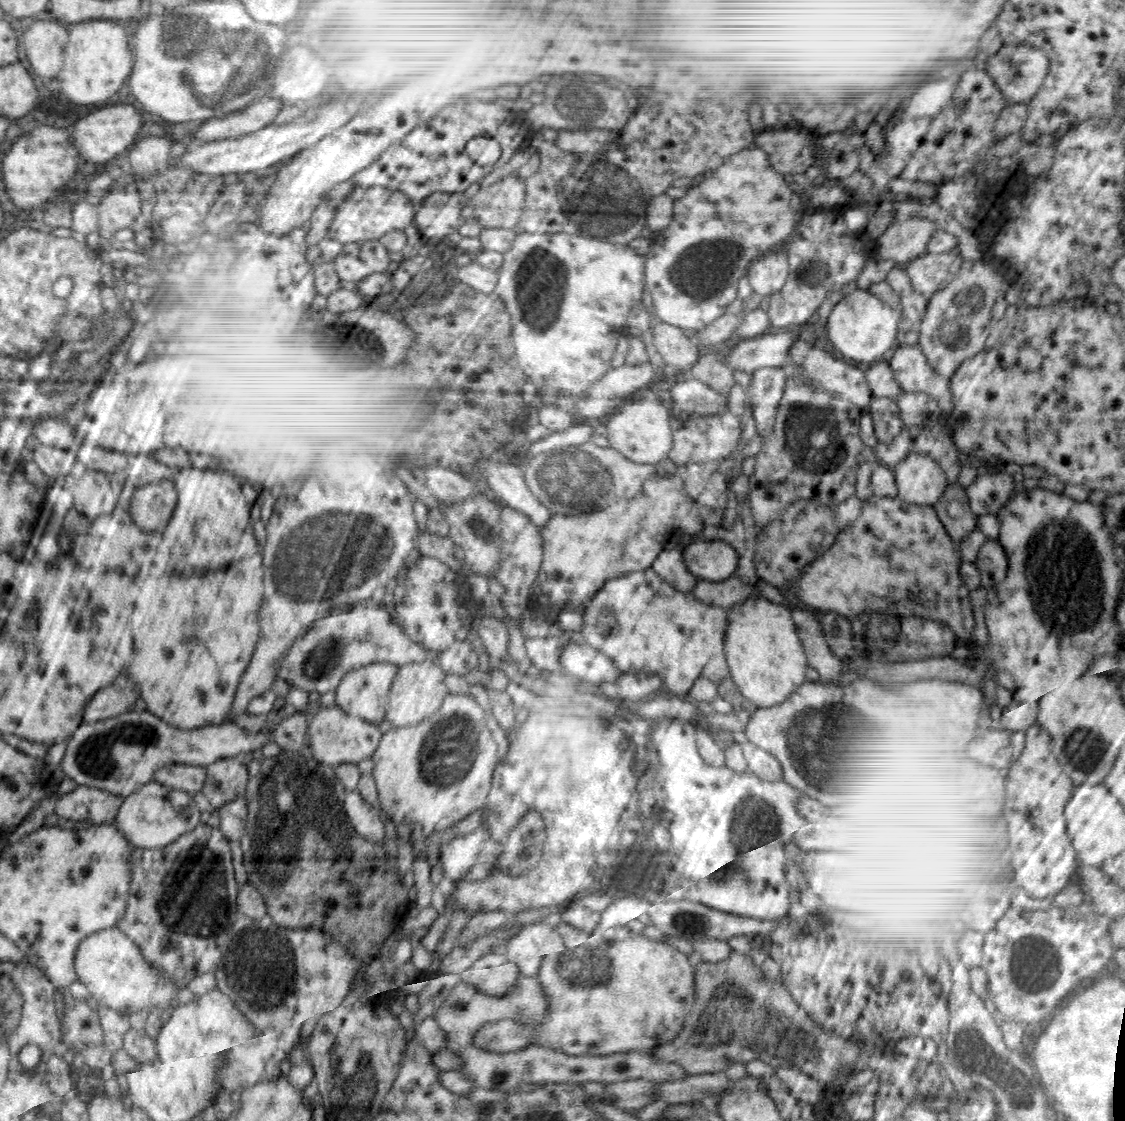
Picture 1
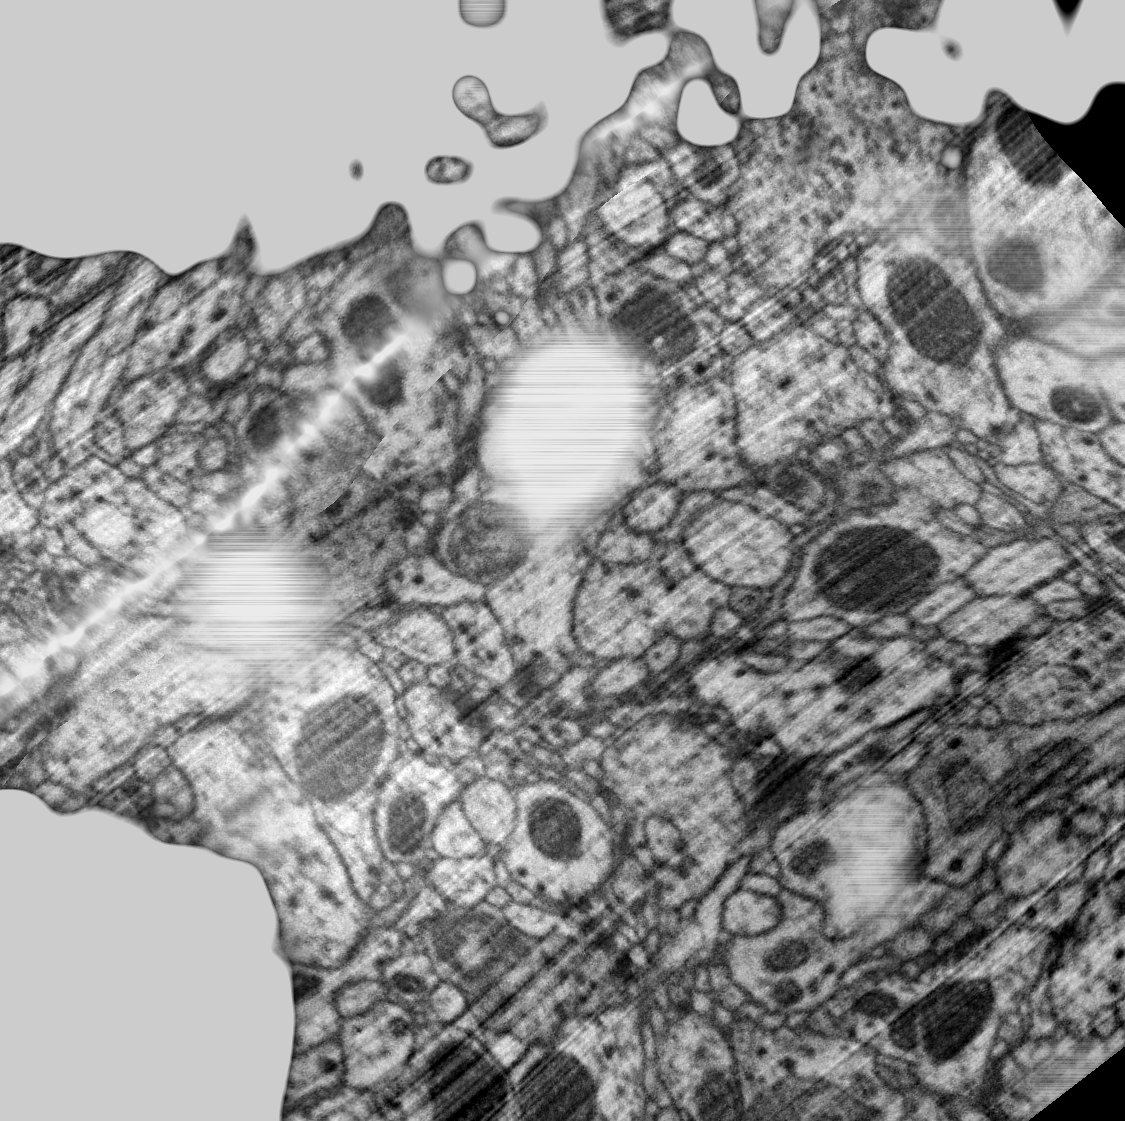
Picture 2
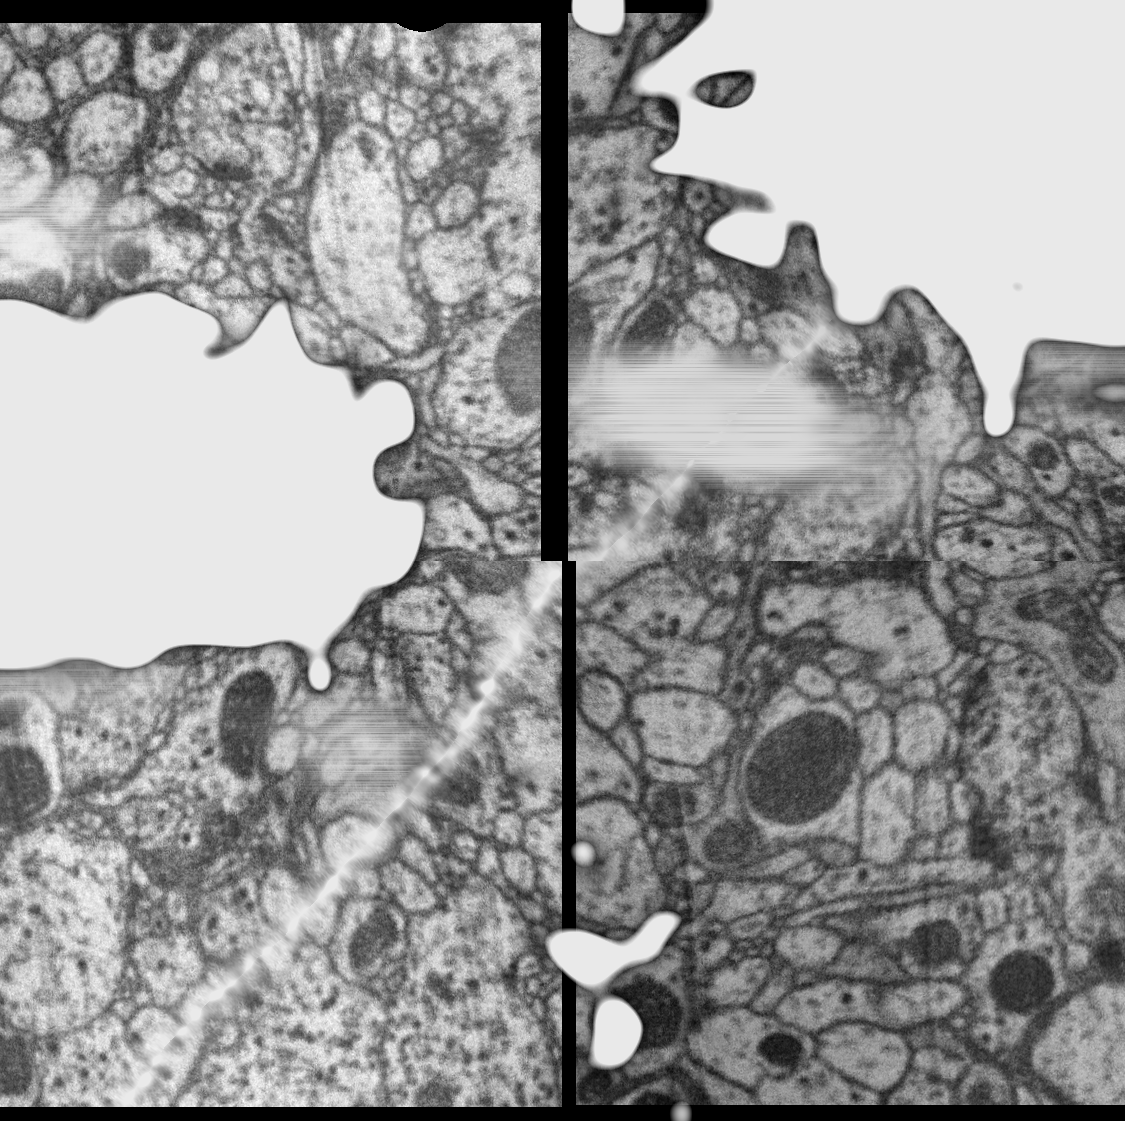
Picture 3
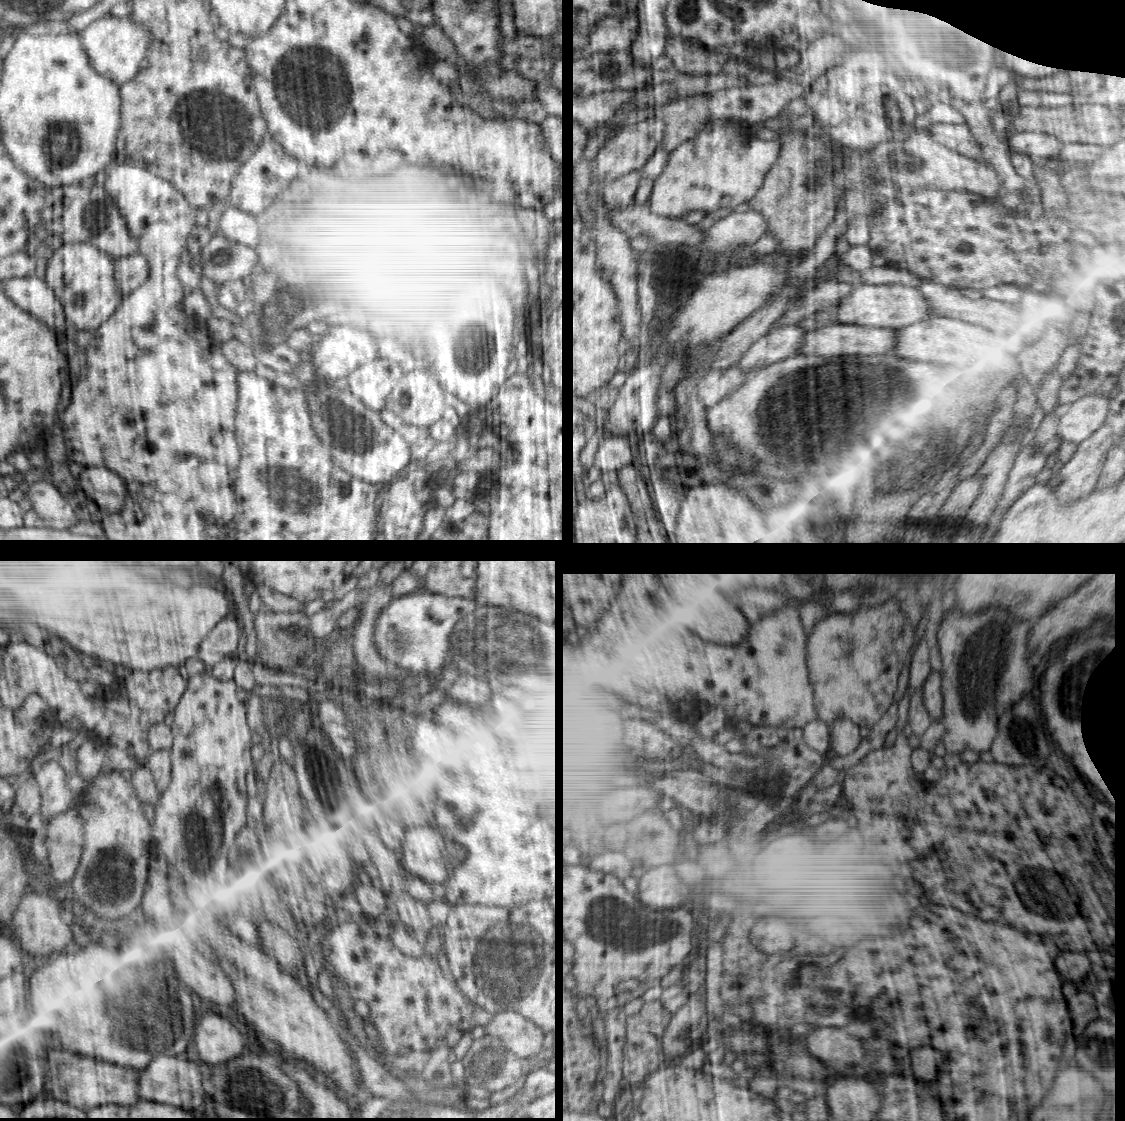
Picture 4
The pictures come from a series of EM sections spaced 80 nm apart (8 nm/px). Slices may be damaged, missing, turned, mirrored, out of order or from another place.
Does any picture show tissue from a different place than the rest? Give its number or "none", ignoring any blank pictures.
none

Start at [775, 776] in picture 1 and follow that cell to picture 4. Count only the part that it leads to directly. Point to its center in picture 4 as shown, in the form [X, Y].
[712, 386]

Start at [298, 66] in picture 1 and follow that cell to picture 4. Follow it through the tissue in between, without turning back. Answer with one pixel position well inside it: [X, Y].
[217, 1039]

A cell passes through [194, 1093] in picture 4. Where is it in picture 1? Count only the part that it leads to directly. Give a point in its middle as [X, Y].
[270, 0]

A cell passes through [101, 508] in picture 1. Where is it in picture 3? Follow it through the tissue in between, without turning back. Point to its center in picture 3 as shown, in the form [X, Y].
[424, 157]

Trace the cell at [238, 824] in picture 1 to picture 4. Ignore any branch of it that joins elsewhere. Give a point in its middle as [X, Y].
[239, 226]

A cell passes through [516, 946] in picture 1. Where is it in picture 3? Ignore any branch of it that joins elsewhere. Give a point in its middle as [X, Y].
[963, 482]

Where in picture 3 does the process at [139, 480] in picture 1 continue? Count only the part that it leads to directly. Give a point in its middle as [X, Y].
[421, 218]

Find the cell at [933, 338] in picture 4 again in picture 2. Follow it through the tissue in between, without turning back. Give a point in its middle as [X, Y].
[1017, 565]

